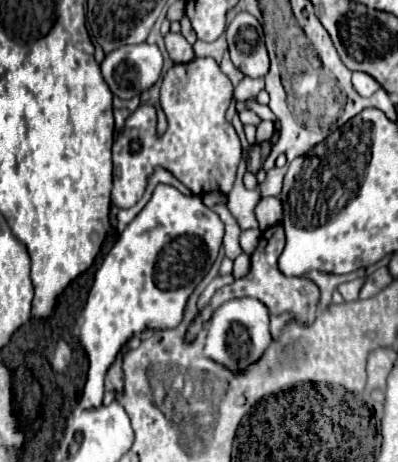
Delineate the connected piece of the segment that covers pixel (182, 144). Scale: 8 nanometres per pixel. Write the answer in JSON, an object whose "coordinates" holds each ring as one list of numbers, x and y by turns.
{"coordinates":[[197,57,191,63,173,65,165,73,165,79,163,79,163,105,165,105,163,111,169,119,169,129,165,131,165,135,157,137,155,109,151,105,141,105,125,121,119,137,113,143,113,191,111,191,113,205,117,205,119,209,133,207,143,197,143,191,147,187,147,179,157,165,167,169,173,177,177,177,195,195,207,195,215,189,229,193,229,189,233,187,233,181,235,181,237,165,241,161,239,137,237,137,233,125,227,123,227,119,225,119,225,113,229,109,231,99,233,99,233,85,231,85,229,77,219,69,215,59]]}

